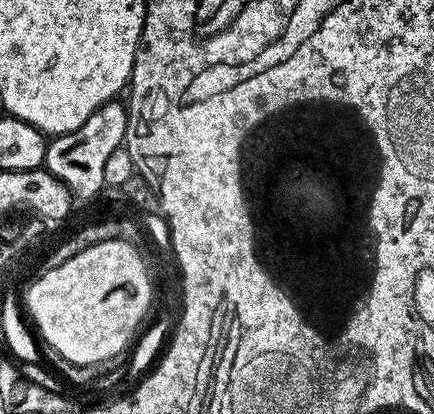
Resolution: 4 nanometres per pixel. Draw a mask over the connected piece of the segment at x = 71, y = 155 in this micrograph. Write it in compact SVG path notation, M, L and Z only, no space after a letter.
M109 102L96 108L86 122L73 132L67 132L65 136L58 136L47 141L48 149L44 155L43 167L54 178L58 178L67 186L73 197L88 200L96 196L100 191L105 191L106 185L106 161L110 154L118 150L124 142L126 134L126 122L128 121L128 109L123 103Z

